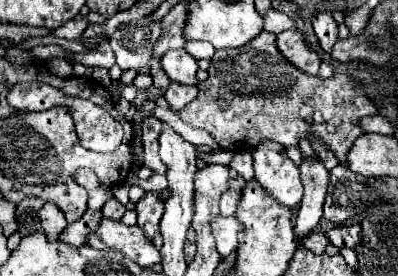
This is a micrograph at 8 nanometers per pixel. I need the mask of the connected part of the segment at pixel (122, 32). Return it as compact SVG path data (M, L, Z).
M148 16L132 24L122 24L114 32L114 36L110 36L110 46L116 54L116 64L122 70L134 68L138 72L148 74L152 46L156 44L158 38L160 38L160 24L150 22Z

